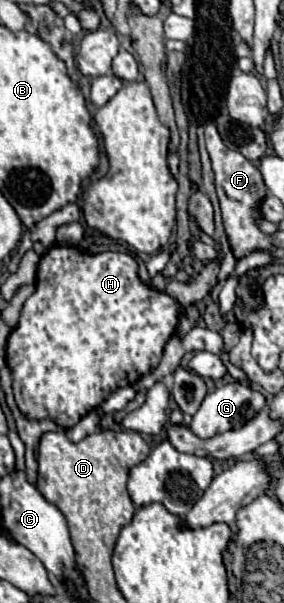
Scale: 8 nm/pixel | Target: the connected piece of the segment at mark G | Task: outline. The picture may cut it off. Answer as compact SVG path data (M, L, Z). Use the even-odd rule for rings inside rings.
M238 381L224 383L206 395L200 409L196 411L196 415L190 421L190 429L200 439L210 439L214 435L220 435L220 433L226 433L232 429L240 429L266 405L266 401L268 401L268 397L258 389L252 389L250 385L244 385Z

